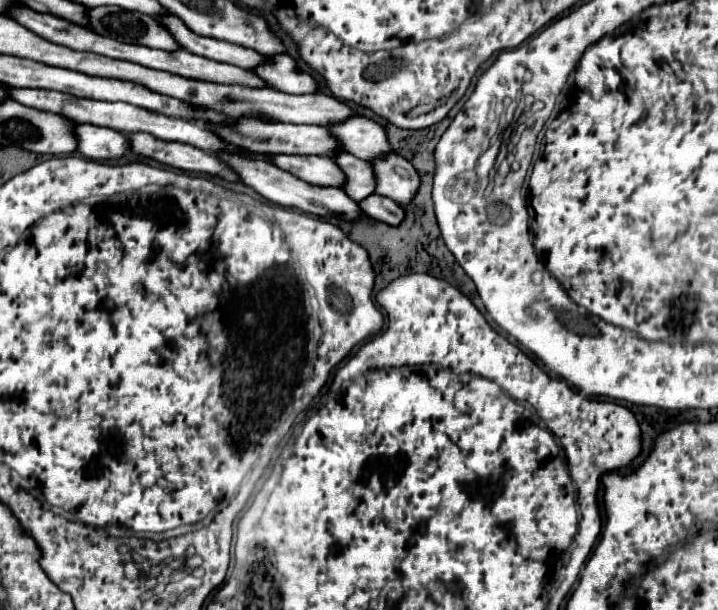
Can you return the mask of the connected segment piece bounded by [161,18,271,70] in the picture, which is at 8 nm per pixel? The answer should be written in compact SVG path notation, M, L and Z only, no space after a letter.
M161 18L161 22L165 22L165 26L169 26L169 30L173 30L173 38L177 38L177 42L181 42L181 46L185 50L189 50L197 56L203 56L203 58L209 58L215 62L233 64L233 66L239 66L245 70L255 70L257 66L271 62L271 58L265 58L263 54L259 54L251 48L207 38L207 36L197 36L179 18Z

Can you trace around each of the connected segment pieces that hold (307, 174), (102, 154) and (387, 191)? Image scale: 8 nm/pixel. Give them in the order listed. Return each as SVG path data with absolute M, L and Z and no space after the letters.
M277 156L277 168L291 172L293 176L315 186L345 186L345 174L335 160L317 156Z
M79 124L75 132L79 140L77 152L81 152L85 158L91 160L113 160L125 156L131 150L129 140L113 128Z
M389 154L373 160L373 166L377 176L377 194L389 196L399 204L413 202L419 190L419 174L409 160L399 154Z

